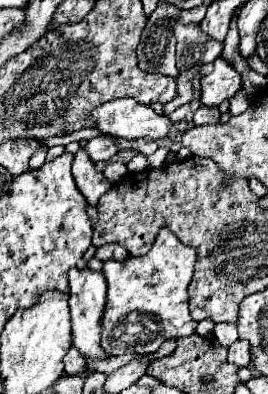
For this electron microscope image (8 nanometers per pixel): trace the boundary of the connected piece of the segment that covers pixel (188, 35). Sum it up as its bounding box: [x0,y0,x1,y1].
[173,22,223,105]

